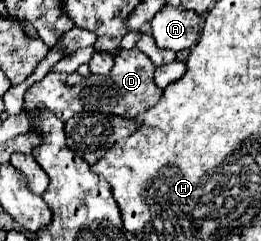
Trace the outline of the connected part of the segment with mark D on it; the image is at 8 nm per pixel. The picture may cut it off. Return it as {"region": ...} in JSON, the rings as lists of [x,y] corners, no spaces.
{"region":[[[134,46],[130,50],[116,54],[114,68],[110,70],[108,76],[92,74],[92,76],[84,78],[78,72],[74,72],[74,74],[54,74],[54,72],[46,74],[46,78],[42,78],[40,82],[36,82],[28,88],[28,92],[24,96],[24,106],[32,118],[34,118],[34,114],[38,114],[38,108],[46,108],[64,122],[82,110],[134,118],[134,116],[146,112],[148,108],[152,108],[162,96],[162,90],[156,88],[152,74],[154,74],[152,60],[142,50],[138,50]]]}

